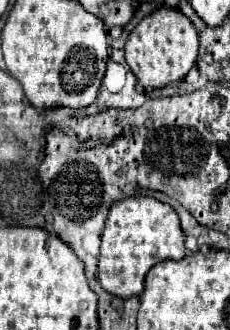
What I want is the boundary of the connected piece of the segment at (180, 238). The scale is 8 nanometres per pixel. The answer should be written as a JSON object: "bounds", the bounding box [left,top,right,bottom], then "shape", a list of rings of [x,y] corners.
{"bounds":[99,196,185,298],"shape":[[[129,196],[111,206],[105,230],[101,236],[101,254],[99,254],[99,284],[103,290],[117,298],[131,298],[143,292],[147,272],[161,260],[181,260],[185,256],[185,234],[179,226],[179,216],[169,204],[163,204],[151,196]]]}

